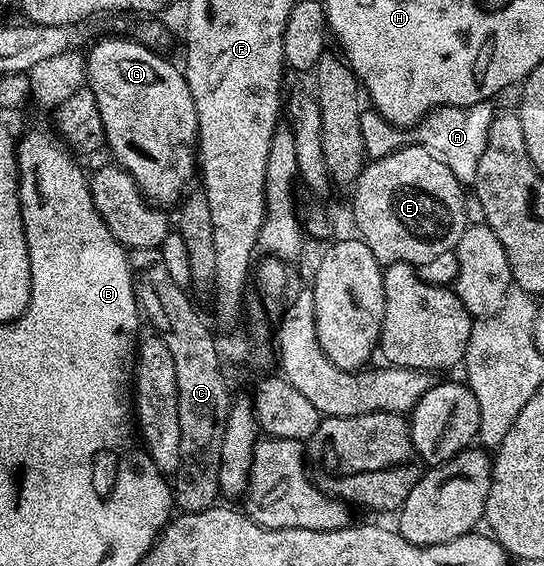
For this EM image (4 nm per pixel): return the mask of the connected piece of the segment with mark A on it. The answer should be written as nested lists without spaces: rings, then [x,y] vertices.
[[[478,102],[468,106],[439,106],[430,110],[420,122],[413,127],[414,145],[431,150],[446,164],[449,172],[457,176],[461,184],[474,183],[477,176],[477,163],[481,160],[481,152],[485,152],[485,144],[489,140],[489,128],[497,113],[491,102]]]

